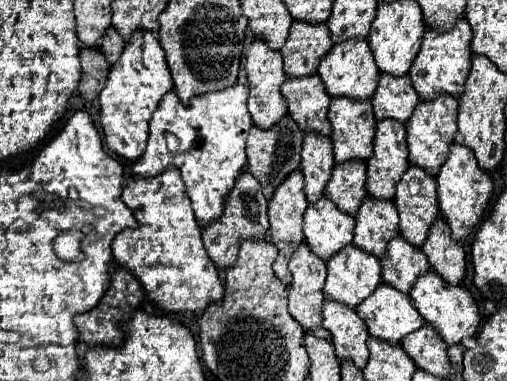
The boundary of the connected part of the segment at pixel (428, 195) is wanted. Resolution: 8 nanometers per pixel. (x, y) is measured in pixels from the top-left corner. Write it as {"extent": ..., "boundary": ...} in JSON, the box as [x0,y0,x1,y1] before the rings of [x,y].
{"extent":[394,164,440,246],"boundary":[[[410,164],[396,184],[394,204],[400,214],[400,232],[414,246],[422,246],[434,218],[440,216],[436,178],[424,168]]]}

